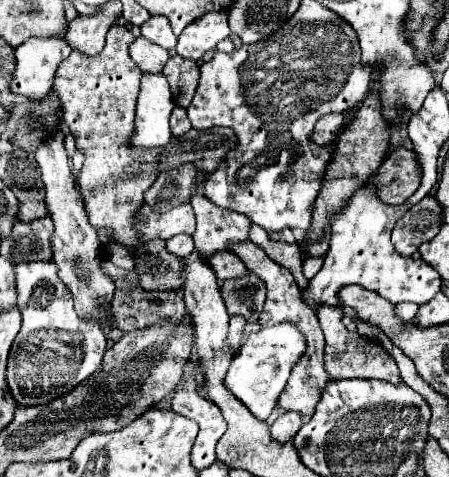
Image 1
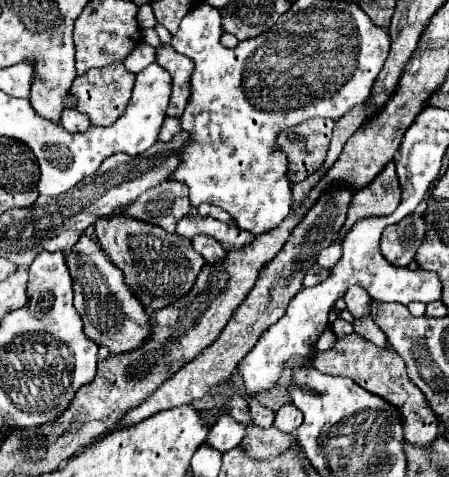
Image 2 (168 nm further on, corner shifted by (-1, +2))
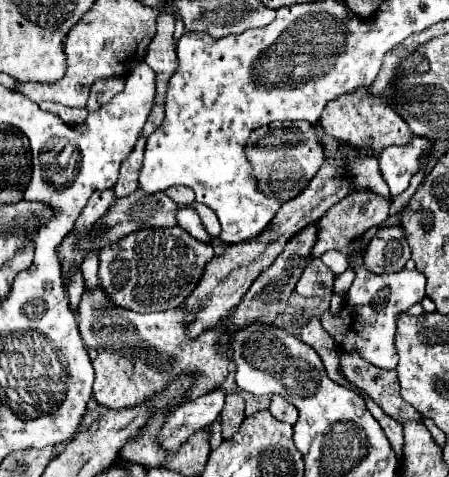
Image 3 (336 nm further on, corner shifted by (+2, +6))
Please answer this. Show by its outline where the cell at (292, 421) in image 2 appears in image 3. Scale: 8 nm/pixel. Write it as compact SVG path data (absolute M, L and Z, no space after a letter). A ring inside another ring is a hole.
M272 396L270 414L272 414L276 420L288 422L288 424L296 424L296 420L298 420L298 410L296 410L288 400L284 400L282 396Z

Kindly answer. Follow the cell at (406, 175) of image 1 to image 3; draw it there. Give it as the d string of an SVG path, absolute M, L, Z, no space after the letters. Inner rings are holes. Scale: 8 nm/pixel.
M368 190L348 194L342 202L332 206L320 218L320 232L318 232L318 242L312 248L312 258L322 256L328 250L346 250L348 244L356 236L362 236L368 228L372 228L376 224L382 224L388 218L388 210L390 210L390 198L386 198L386 196L376 196L376 194L368 192Z

